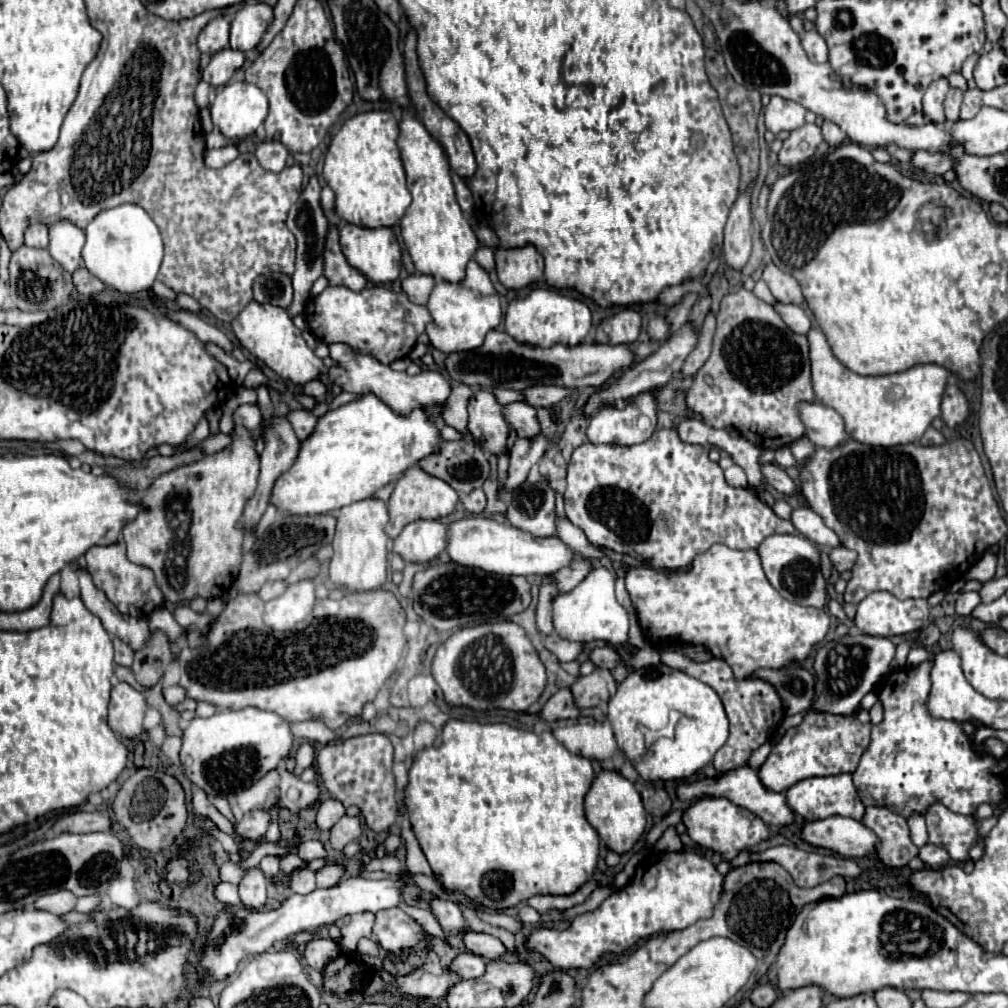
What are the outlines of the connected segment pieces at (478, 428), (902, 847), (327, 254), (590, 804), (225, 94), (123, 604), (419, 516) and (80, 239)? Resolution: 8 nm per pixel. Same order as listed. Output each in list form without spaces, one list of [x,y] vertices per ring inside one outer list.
[[[479,388],[469,398],[469,432],[485,452],[501,454],[507,444],[507,422],[501,412],[501,404],[487,388]]]
[[[867,806],[861,820],[877,836],[875,856],[887,868],[903,868],[911,858],[917,856],[919,848],[909,838],[907,820],[889,808]]]
[[[335,224],[329,226],[329,234],[325,238],[323,276],[329,280],[331,286],[347,286],[351,290],[361,290],[367,286],[365,276],[345,262],[345,256],[339,246],[339,228]]]
[[[607,770],[595,776],[585,796],[585,814],[587,814],[589,824],[597,830],[599,838],[605,842],[605,846],[617,854],[629,852],[639,842],[641,834],[645,832],[645,824],[647,824],[645,808],[633,782],[625,780],[617,772],[607,772]]]
[[[229,82],[209,106],[213,124],[227,138],[253,134],[267,116],[267,96],[249,82]]]
[[[115,542],[109,546],[93,546],[87,550],[85,558],[87,558],[87,570],[93,576],[93,582],[97,584],[97,588],[101,588],[107,594],[107,598],[117,606],[121,614],[135,616],[135,618],[147,618],[157,606],[165,602],[161,590],[155,584],[153,570],[147,566],[129,562],[125,554],[125,544]]]
[[[411,466],[397,480],[395,490],[389,498],[389,524],[385,528],[385,534],[389,538],[397,538],[399,532],[403,530],[403,526],[407,526],[409,522],[437,520],[437,518],[449,516],[455,510],[457,500],[459,500],[459,496],[453,488],[449,488],[449,484],[445,484],[443,480],[437,480],[435,476],[429,476],[427,472],[421,472],[421,468],[417,468],[417,466]]]
[[[61,220],[49,226],[49,252],[67,270],[75,272],[81,264],[81,248],[85,244],[85,230]]]

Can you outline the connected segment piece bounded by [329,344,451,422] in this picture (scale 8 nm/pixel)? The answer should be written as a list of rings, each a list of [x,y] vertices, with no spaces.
[[[331,344],[329,350],[331,350],[329,356],[339,364],[337,368],[329,370],[329,378],[333,376],[333,382],[339,384],[343,390],[353,392],[357,396],[365,396],[373,392],[399,416],[409,416],[415,408],[423,408],[431,422],[443,418],[443,408],[451,394],[451,382],[445,375],[433,370],[425,370],[417,376],[409,376],[407,372],[395,372],[389,366],[373,360],[371,356],[355,354],[347,344]]]

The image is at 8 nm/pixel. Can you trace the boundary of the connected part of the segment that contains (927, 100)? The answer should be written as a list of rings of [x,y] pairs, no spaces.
[[[937,78],[931,82],[931,86],[927,88],[925,98],[923,98],[923,112],[925,112],[927,120],[935,120],[937,124],[945,122],[943,100],[945,100],[945,94],[949,92],[949,88],[951,86],[949,86],[947,78]]]

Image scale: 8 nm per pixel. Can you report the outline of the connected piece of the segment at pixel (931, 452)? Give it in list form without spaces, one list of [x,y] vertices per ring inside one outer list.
[[[959,438],[959,440],[951,440],[945,442],[941,446],[921,446],[921,444],[903,444],[903,446],[893,446],[893,448],[883,448],[883,446],[867,446],[861,444],[857,440],[849,440],[849,444],[843,444],[841,448],[835,448],[833,452],[825,450],[825,448],[817,448],[815,456],[805,464],[805,468],[801,470],[801,492],[807,500],[807,504],[811,506],[813,512],[817,512],[825,526],[831,528],[833,532],[837,532],[841,546],[857,552],[857,560],[855,566],[851,568],[851,580],[847,582],[847,590],[845,590],[845,602],[861,602],[865,596],[869,596],[871,592],[877,590],[885,590],[891,592],[895,598],[905,600],[905,598],[929,598],[933,592],[937,590],[947,590],[955,580],[963,578],[965,572],[993,546],[997,544],[1005,534],[1007,534],[1007,524],[999,512],[999,506],[991,494],[991,486],[989,480],[985,476],[981,458],[973,446],[973,442]]]

